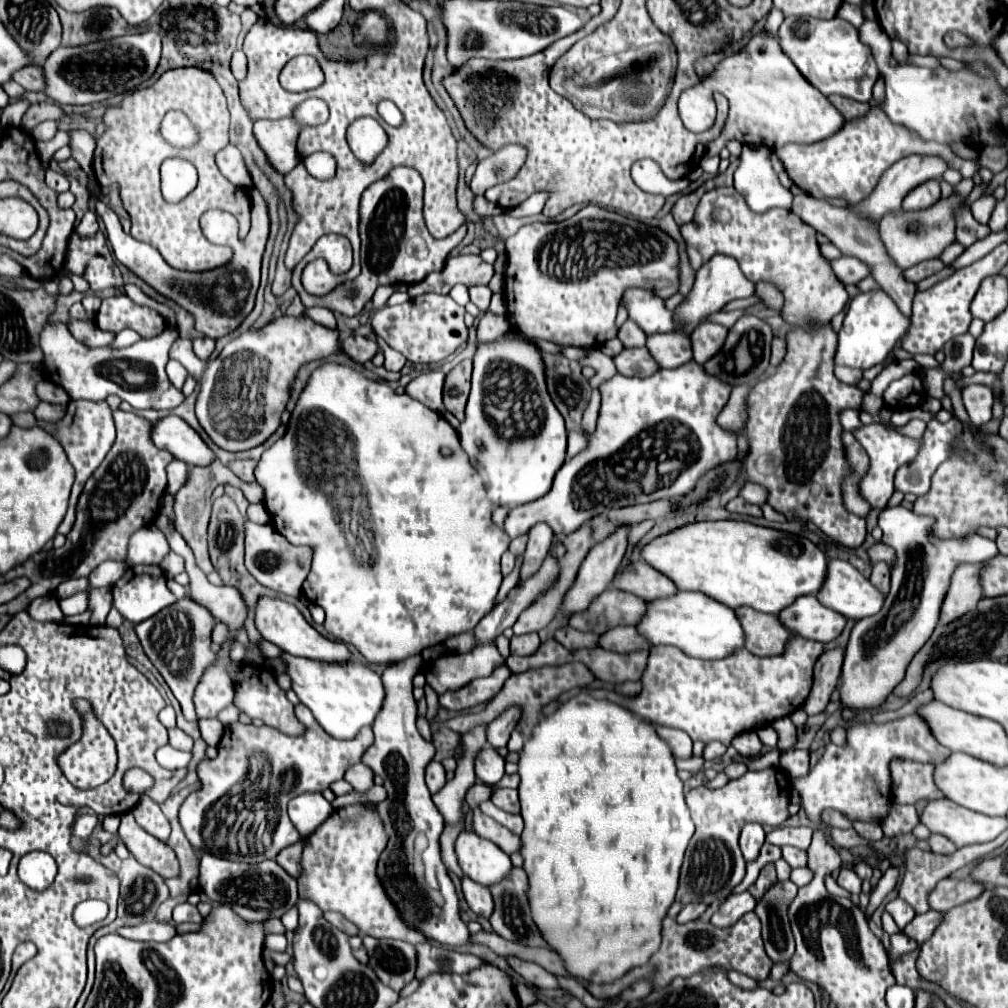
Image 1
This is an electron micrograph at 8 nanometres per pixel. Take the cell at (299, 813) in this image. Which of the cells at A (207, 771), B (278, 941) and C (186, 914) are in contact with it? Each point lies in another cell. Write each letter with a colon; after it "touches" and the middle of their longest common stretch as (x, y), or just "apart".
A: touches (288, 813)
B: apart
C: apart

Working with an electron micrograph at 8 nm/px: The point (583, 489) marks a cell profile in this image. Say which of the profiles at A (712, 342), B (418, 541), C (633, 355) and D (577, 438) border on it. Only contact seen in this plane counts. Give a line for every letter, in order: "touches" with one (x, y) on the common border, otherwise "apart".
A: touches (696, 362)
B: touches (505, 533)
C: touches (637, 375)
D: touches (581, 450)

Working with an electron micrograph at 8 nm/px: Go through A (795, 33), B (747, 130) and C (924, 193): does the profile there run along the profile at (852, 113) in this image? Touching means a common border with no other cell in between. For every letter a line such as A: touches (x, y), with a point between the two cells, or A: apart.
A: touches (848, 98)
B: touches (837, 109)
C: apart

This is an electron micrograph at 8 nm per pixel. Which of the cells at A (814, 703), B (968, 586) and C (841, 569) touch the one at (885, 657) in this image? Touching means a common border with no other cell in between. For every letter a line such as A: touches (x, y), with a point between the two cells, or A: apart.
A: touches (841, 668)
B: touches (950, 585)
C: touches (877, 612)

